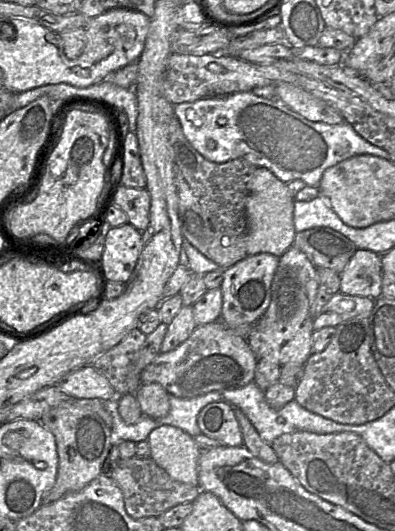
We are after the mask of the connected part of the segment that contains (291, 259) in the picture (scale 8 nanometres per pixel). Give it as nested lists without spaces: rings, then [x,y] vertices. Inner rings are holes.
[[[291,246],[279,257],[279,264],[271,283],[271,299],[264,314],[253,324],[253,328],[247,338],[247,342],[258,359],[265,358],[280,366],[294,363],[304,365],[312,350],[312,335],[314,332],[313,320],[310,308],[318,290],[317,268],[308,257]]]

